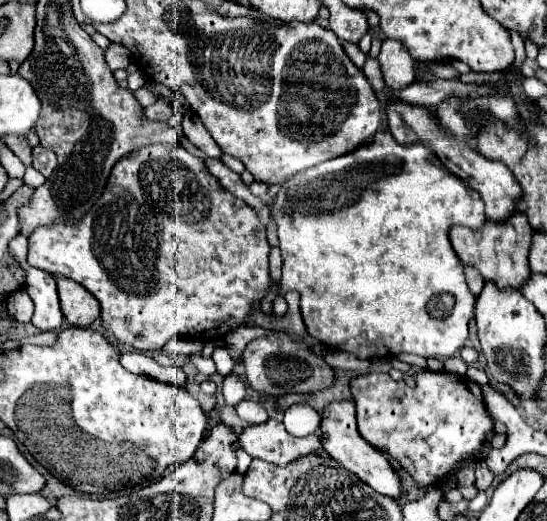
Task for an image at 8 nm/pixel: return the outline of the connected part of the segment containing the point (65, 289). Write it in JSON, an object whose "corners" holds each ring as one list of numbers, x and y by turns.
{"corners":[[59,277,57,279,57,291,61,301,61,311,69,325,75,327,89,327,99,317,99,301,83,289,79,283]]}

